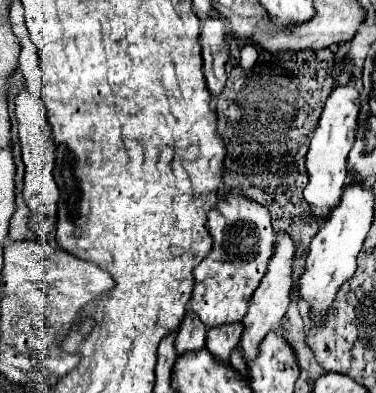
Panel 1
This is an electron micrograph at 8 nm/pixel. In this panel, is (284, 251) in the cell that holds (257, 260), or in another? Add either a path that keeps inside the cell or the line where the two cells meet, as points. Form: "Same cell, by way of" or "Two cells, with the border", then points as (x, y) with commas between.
Two cells, with the border (242, 322), (248, 312), (250, 297), (253, 297), (255, 290), (259, 287), (261, 280), (267, 273), (270, 259), (274, 254), (277, 234)

